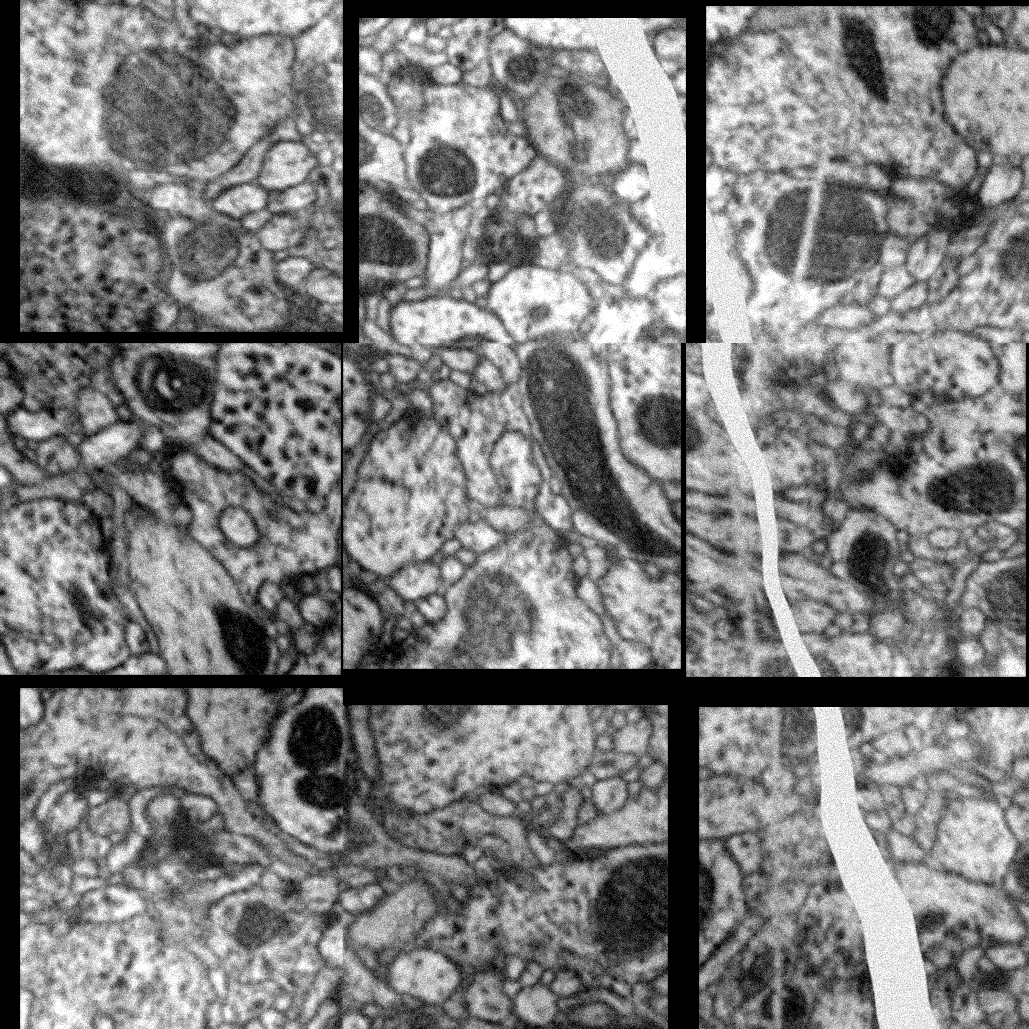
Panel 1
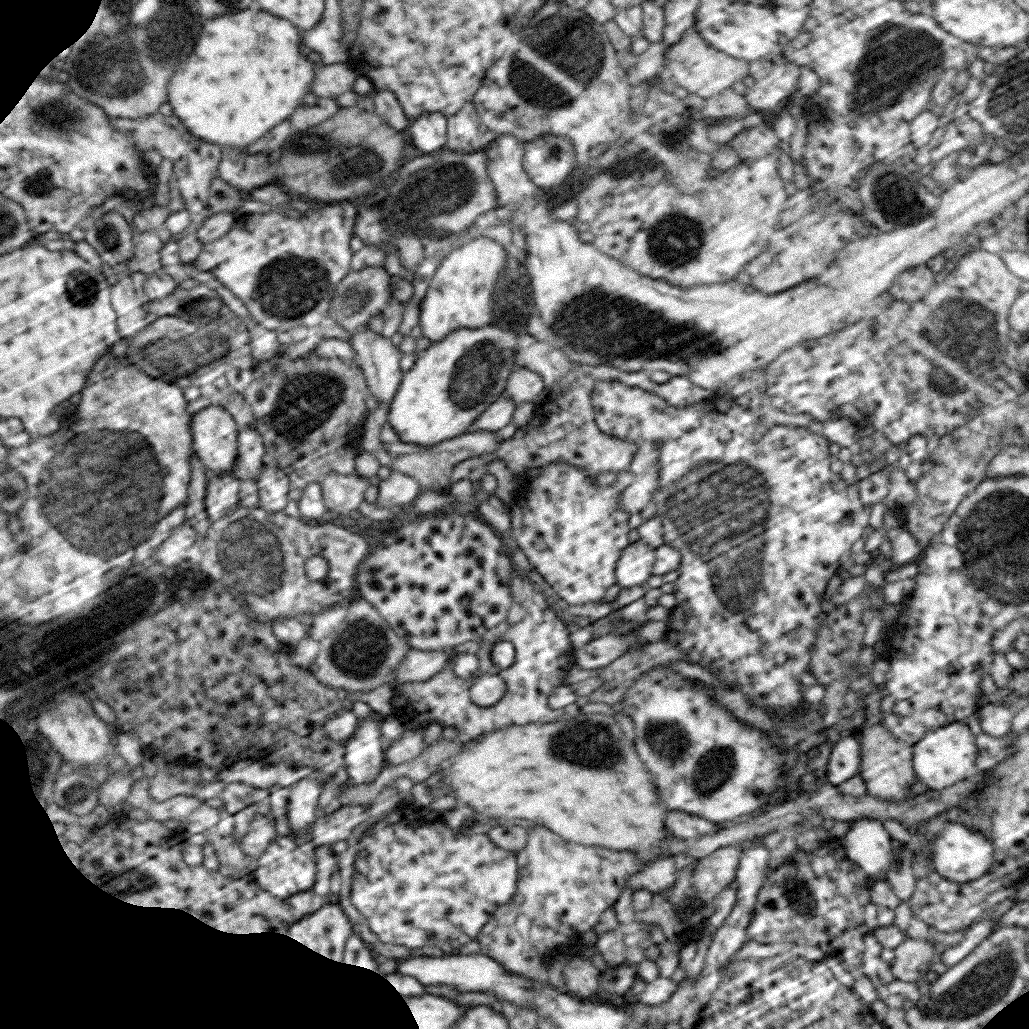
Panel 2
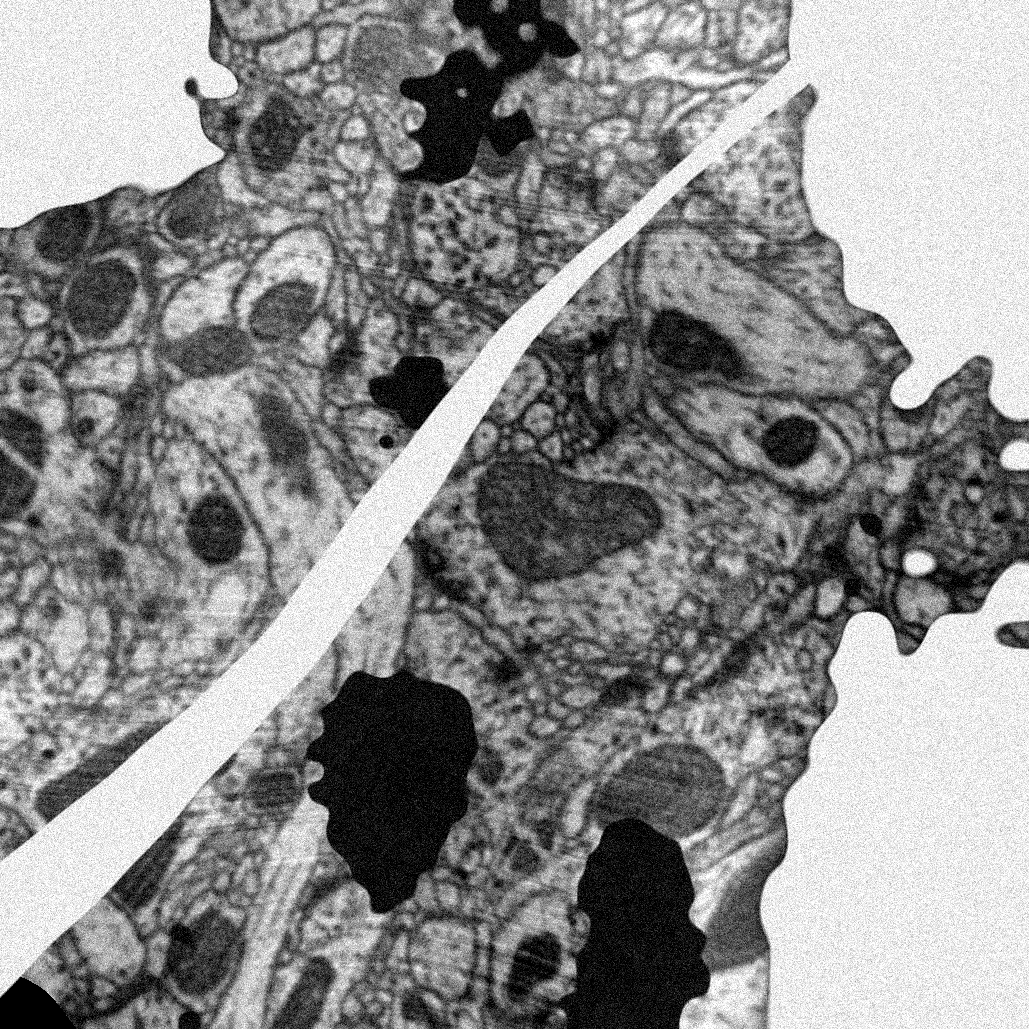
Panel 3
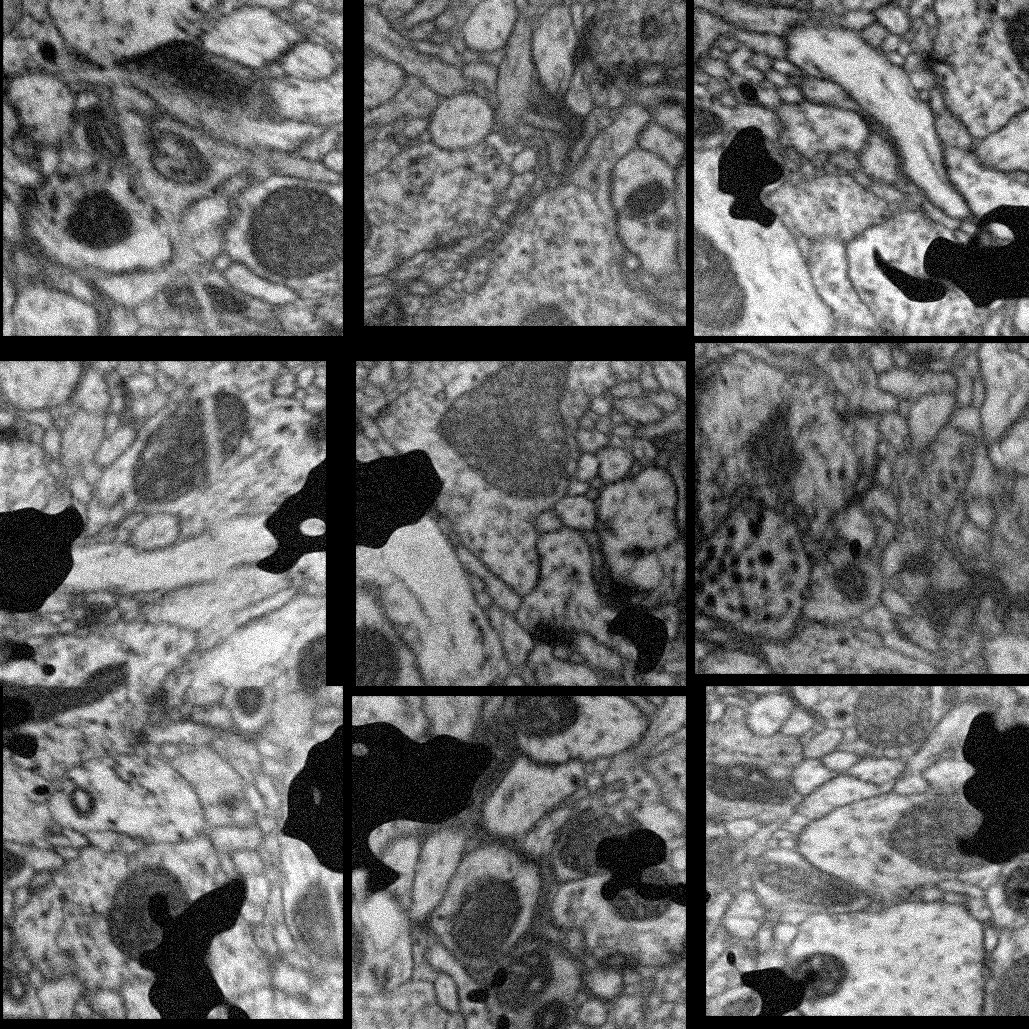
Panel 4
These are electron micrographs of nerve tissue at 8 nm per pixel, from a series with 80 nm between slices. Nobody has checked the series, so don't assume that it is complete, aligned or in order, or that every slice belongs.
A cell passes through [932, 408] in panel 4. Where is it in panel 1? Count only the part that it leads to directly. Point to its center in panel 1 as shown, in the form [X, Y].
[95, 452]

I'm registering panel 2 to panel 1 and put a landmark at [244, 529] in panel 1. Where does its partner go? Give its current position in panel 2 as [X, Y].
[495, 685]

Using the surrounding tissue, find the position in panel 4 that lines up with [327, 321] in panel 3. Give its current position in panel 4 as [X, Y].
[579, 676]

